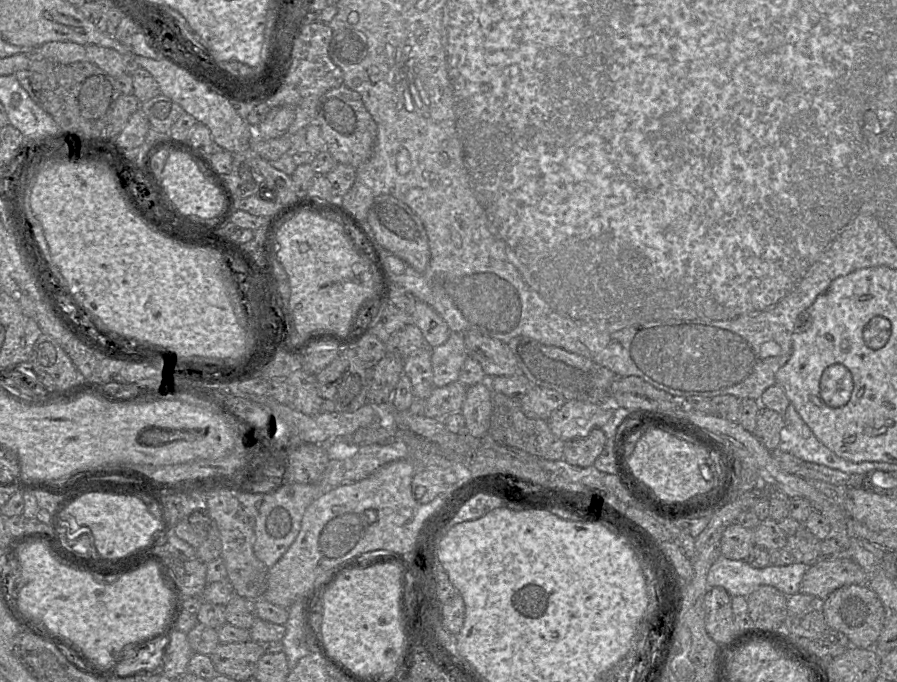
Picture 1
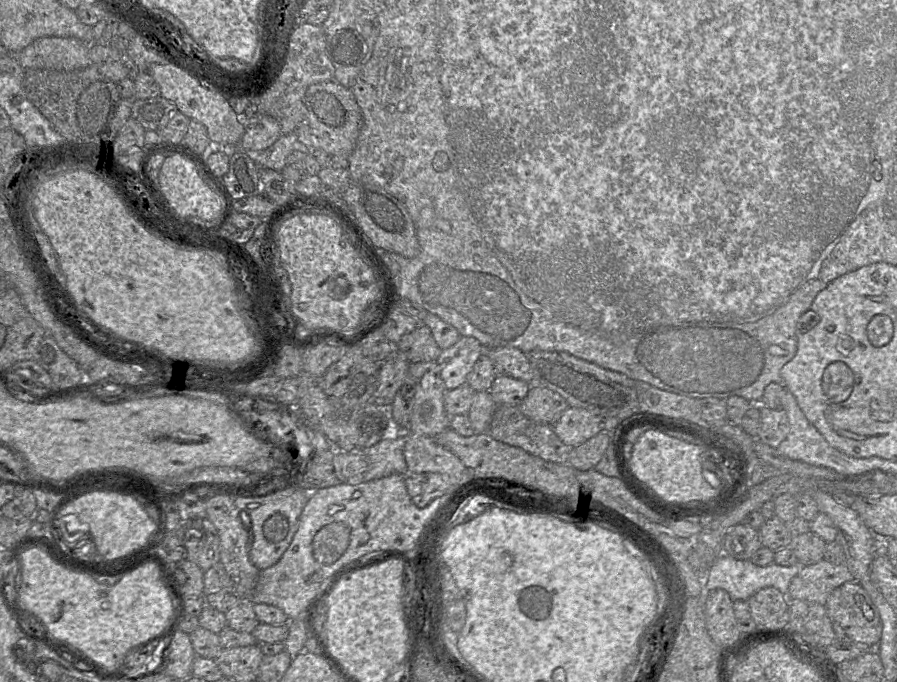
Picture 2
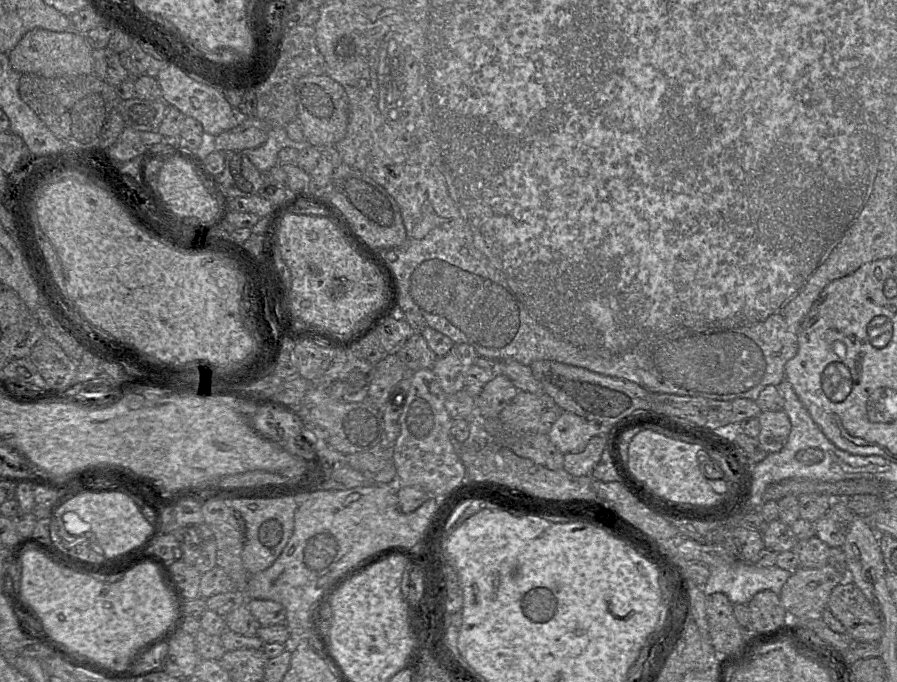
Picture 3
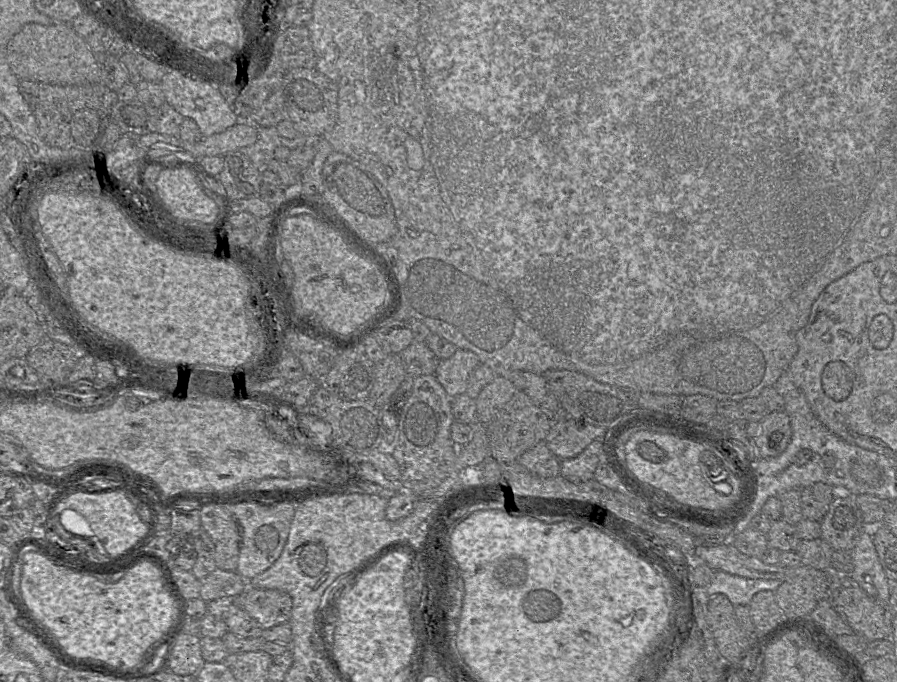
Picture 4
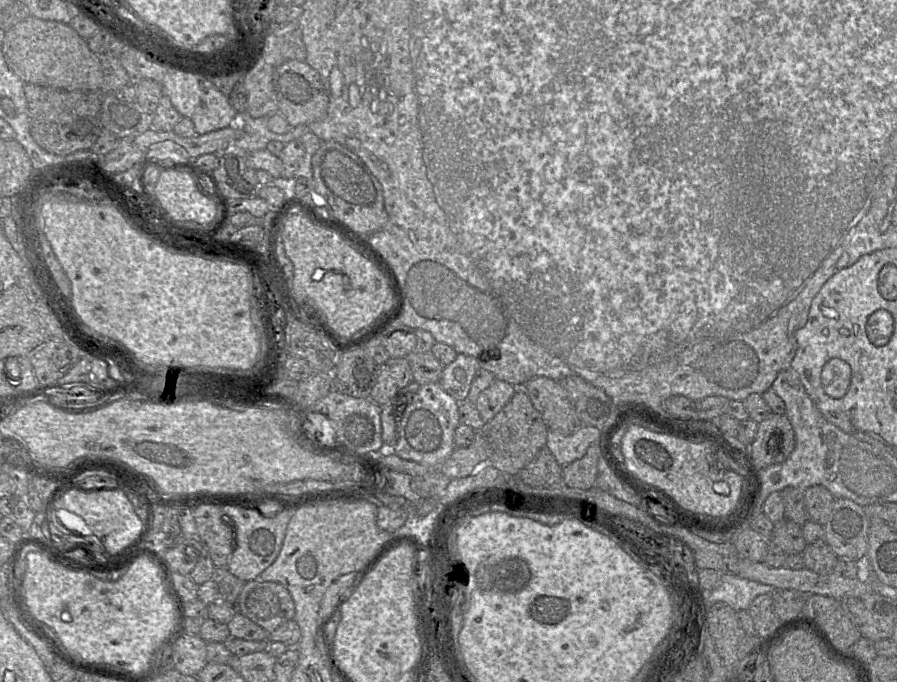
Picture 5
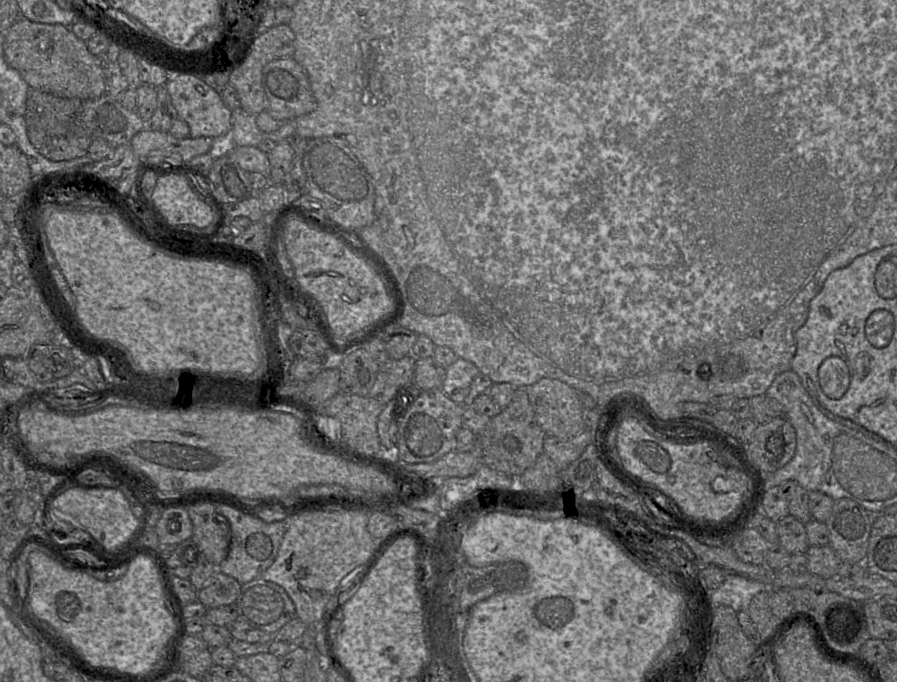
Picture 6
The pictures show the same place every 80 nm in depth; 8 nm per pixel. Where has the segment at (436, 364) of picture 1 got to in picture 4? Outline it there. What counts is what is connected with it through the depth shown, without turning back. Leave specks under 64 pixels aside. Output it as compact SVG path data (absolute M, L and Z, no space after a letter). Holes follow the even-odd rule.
M457 348L447 359L440 360L435 376L450 397L466 393L470 373L480 364L478 356Z

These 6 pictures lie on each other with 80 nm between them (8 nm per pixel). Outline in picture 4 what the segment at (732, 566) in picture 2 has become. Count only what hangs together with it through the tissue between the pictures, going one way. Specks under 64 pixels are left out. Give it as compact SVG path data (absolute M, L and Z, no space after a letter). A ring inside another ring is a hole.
M715 570L705 592L708 597L717 593L724 594L734 606L748 605L757 592L776 591L781 583L774 579L751 579Z

